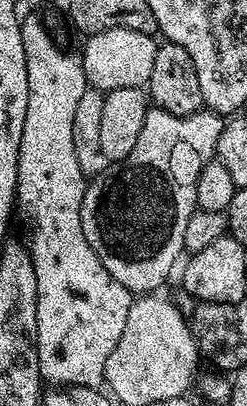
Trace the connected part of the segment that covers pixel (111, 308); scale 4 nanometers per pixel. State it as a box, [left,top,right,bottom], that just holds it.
[16,18,134,388]

